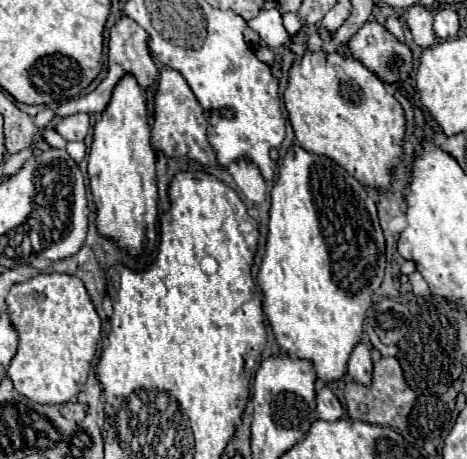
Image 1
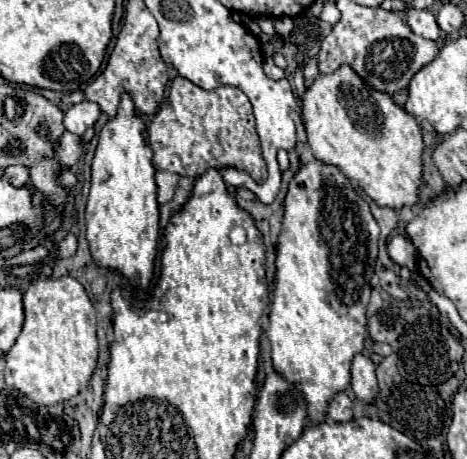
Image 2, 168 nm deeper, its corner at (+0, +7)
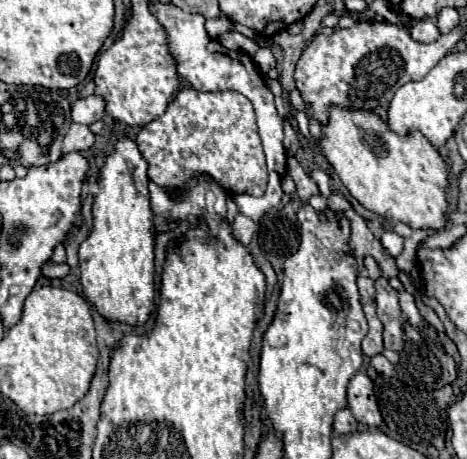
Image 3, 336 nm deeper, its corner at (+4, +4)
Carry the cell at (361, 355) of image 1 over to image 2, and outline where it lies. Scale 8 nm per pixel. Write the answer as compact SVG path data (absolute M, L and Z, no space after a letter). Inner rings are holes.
M358 354L352 360L352 392L360 402L372 404L372 400L378 398L378 382L374 374L374 364L370 358Z

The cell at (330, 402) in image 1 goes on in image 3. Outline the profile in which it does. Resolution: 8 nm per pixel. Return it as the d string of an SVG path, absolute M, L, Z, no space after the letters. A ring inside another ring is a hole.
M348 407L340 409L336 415L334 415L334 433L342 435L342 433L352 433L358 429L358 423L354 419L354 415L350 413Z

